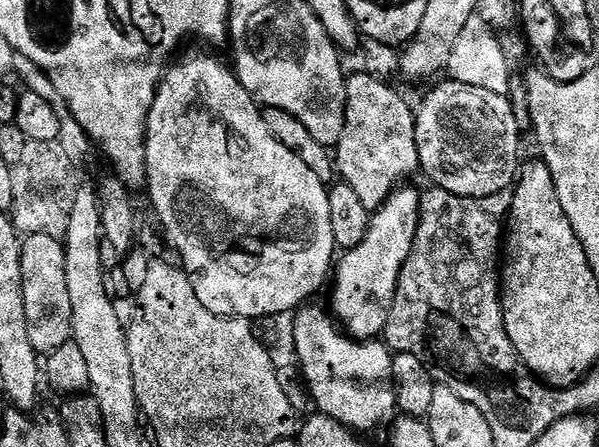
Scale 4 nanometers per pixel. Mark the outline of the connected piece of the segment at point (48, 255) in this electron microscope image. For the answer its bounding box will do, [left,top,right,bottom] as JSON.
[20,233,72,357]

